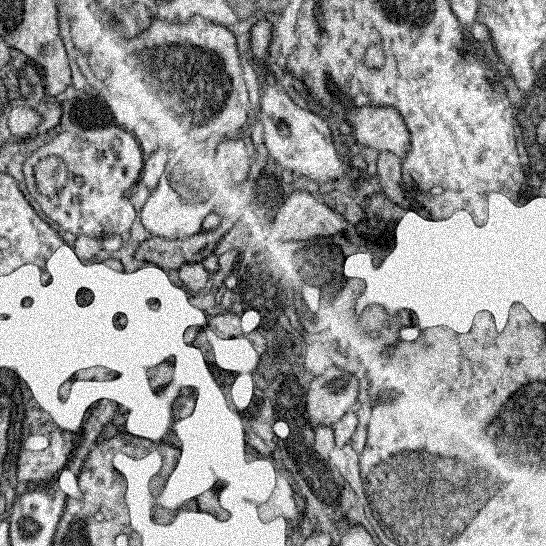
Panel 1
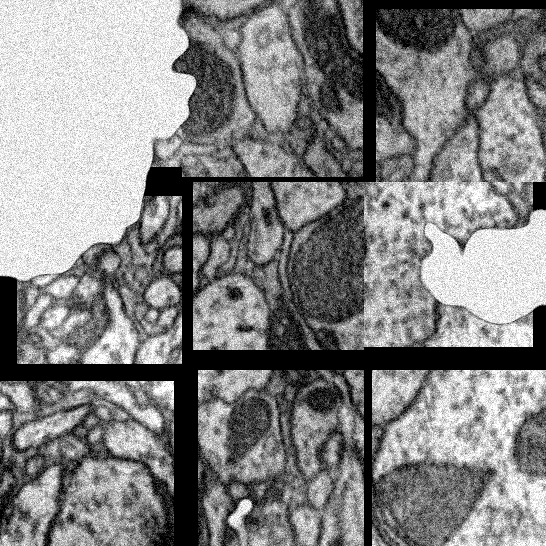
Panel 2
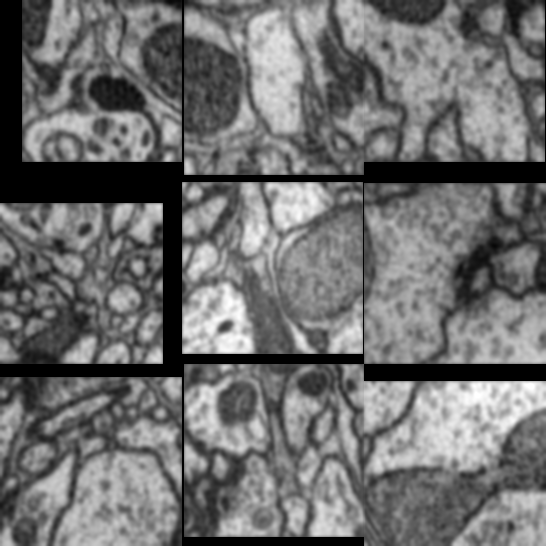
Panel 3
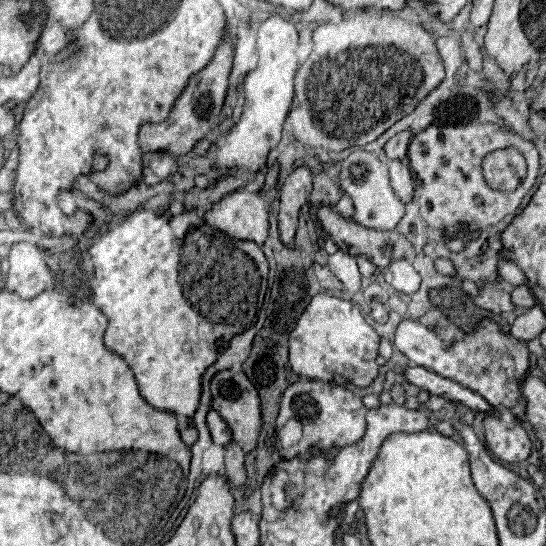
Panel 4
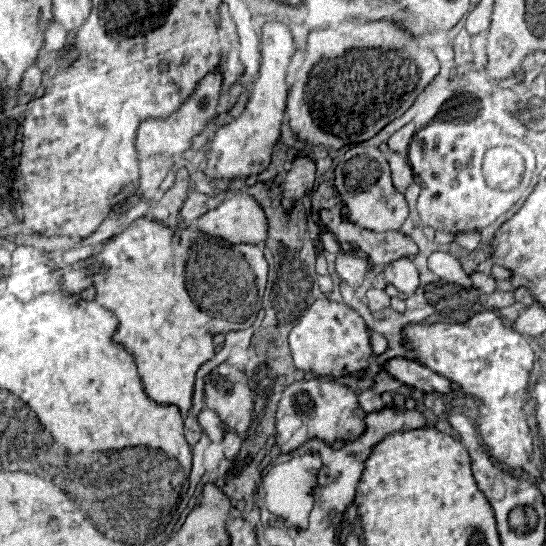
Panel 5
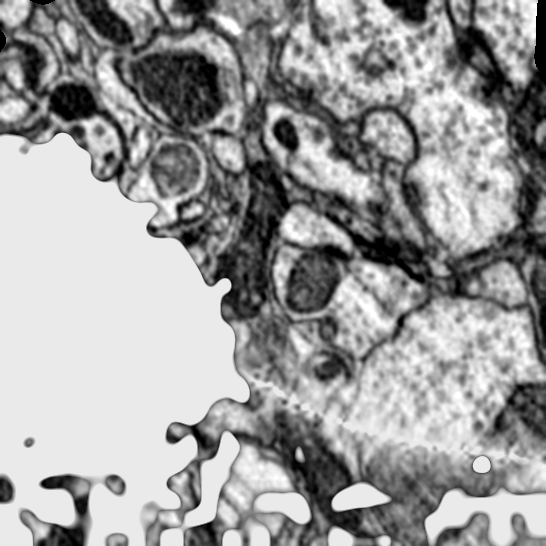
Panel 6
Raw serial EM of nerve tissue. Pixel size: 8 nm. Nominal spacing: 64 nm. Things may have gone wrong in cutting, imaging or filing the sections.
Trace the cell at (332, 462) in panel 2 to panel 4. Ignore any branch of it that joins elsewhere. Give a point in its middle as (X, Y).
(218, 429)

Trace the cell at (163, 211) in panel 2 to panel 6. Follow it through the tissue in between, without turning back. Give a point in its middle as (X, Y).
(142, 144)

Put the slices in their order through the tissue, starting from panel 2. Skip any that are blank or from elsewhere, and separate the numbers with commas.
2, 3, 4, 5, 1, 6

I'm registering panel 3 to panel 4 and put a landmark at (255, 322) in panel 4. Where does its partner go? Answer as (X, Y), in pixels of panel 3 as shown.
(288, 312)

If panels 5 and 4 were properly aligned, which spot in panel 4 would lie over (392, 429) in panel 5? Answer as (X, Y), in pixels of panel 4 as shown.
(392, 429)

